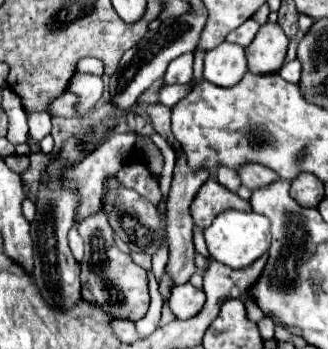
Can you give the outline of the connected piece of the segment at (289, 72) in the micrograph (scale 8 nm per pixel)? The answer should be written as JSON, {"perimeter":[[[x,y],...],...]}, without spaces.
{"perimeter":[[[295,59],[295,61],[289,61],[285,63],[281,69],[279,69],[279,75],[289,81],[289,83],[297,83],[299,81],[299,75],[301,75],[301,63]]]}

